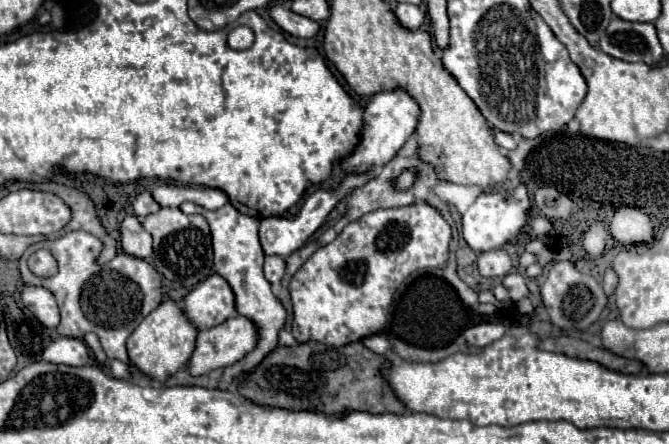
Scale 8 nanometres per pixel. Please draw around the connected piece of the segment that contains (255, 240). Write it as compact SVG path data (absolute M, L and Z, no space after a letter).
M183 202L179 206L179 210L183 214L201 214L205 216L205 220L211 226L211 242L213 242L213 264L217 274L221 274L229 286L235 292L235 302L237 302L237 312L247 316L249 320L253 320L259 328L259 344L253 352L249 352L241 362L225 368L225 374L219 382L219 388L229 388L235 384L235 380L243 374L253 370L275 346L277 346L277 334L285 324L285 308L281 306L281 302L275 298L275 294L271 292L271 284L265 280L263 276L263 250L259 244L259 220L245 216L241 212L237 212L231 204L225 204L219 210L205 210L193 202Z

